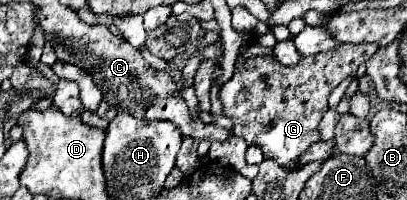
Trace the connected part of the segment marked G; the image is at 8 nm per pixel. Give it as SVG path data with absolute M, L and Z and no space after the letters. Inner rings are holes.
M375 43L341 45L335 51L325 51L301 61L293 67L281 65L275 57L253 57L235 67L235 75L227 81L219 99L223 113L233 121L233 135L245 139L249 145L261 147L267 159L277 161L285 169L299 169L299 157L319 141L317 125L327 113L327 99L331 91L361 63L375 55Z

